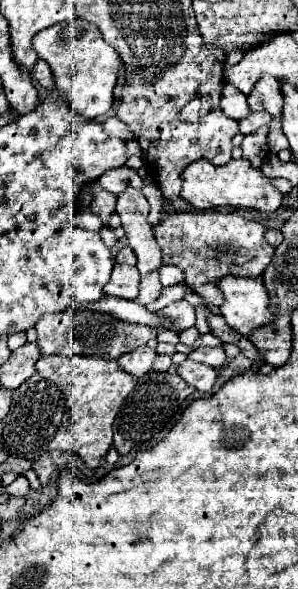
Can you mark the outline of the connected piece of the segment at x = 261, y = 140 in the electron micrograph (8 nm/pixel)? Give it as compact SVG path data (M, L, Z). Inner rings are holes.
M259 128L257 132L253 134L247 134L243 138L243 158L247 158L253 166L261 166L263 158L269 154L269 148L267 148L267 132L269 128Z

